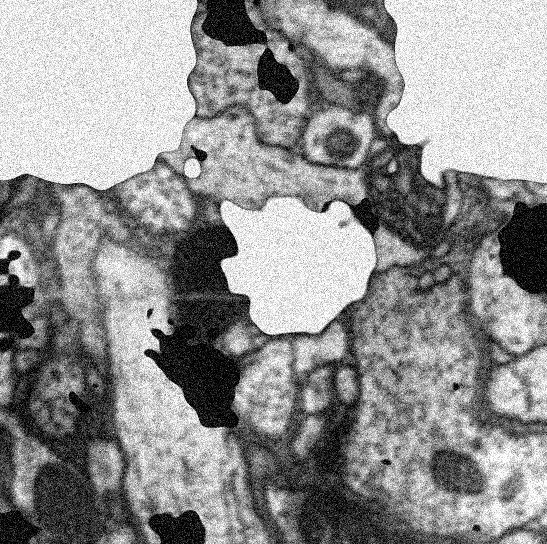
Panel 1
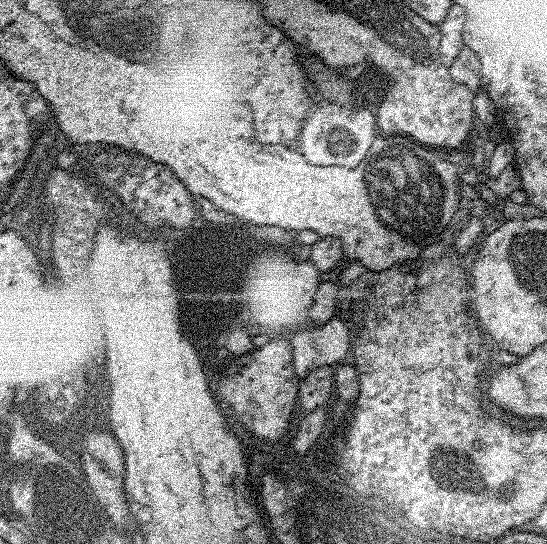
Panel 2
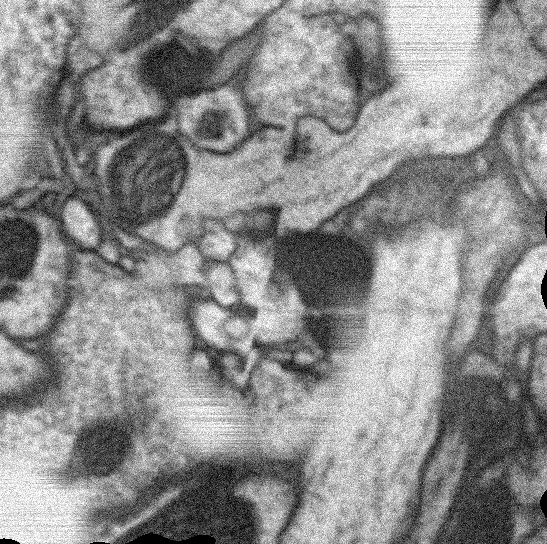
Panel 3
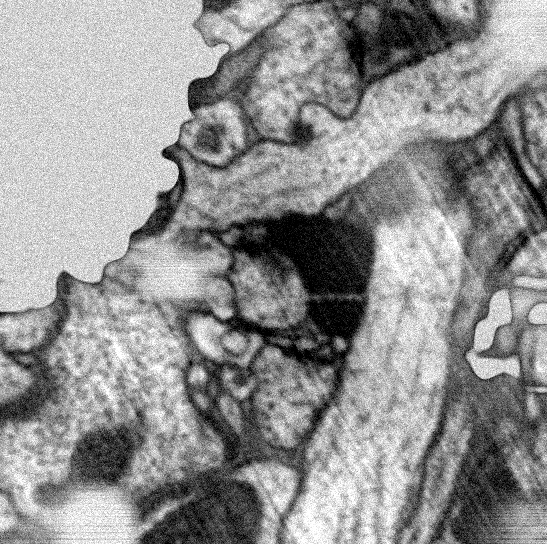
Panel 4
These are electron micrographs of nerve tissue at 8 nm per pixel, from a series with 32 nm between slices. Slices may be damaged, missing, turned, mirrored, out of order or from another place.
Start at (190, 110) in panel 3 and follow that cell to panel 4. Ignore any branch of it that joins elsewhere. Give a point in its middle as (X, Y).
(214, 133)

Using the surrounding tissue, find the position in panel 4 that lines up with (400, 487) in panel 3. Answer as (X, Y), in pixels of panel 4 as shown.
(402, 473)

